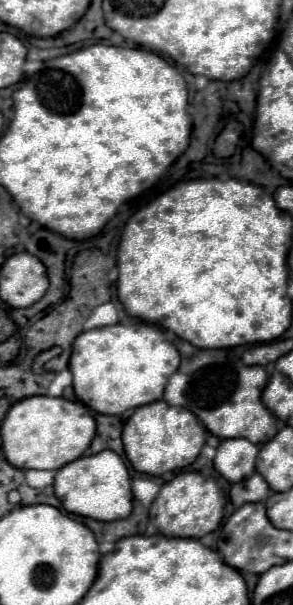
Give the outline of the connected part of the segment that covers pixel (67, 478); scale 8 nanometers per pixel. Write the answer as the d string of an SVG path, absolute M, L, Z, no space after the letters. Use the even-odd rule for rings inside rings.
M105 449L89 457L79 457L67 463L65 467L61 467L55 475L53 489L69 513L91 517L97 521L125 519L133 509L131 477L127 473L123 459L111 449Z

